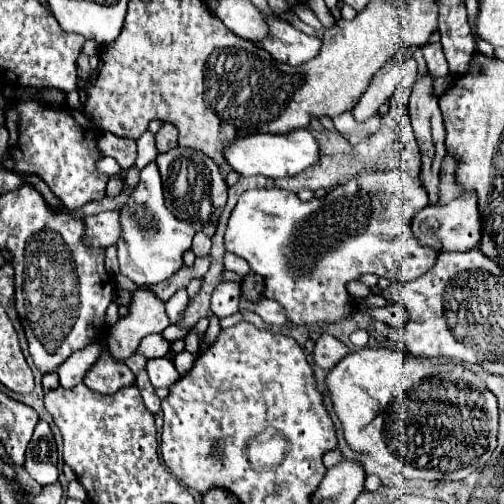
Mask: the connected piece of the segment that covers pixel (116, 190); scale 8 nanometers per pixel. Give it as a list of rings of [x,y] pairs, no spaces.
[[[121,174],[111,176],[109,182],[107,182],[107,196],[117,196],[117,194],[121,194],[123,186],[125,186],[125,178],[123,178]]]

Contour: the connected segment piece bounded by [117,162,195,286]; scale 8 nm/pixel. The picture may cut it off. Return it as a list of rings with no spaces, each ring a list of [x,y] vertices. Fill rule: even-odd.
[[[151,162],[141,170],[141,180],[129,204],[121,208],[123,234],[117,244],[121,274],[137,286],[159,284],[175,274],[183,264],[183,252],[191,248],[195,230],[189,222],[175,218],[163,204],[163,184],[157,164]]]

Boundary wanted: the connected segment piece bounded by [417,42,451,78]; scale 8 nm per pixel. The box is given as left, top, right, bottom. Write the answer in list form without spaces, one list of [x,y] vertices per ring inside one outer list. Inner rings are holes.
[[[427,42],[423,46],[417,46],[417,50],[423,54],[425,62],[427,62],[427,70],[433,74],[433,76],[451,76],[449,72],[449,64],[445,62],[445,56],[443,56],[443,48],[441,48],[441,42]]]

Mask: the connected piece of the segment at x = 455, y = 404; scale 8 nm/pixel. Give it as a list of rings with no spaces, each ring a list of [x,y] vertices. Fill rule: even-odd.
[[[361,348],[329,370],[325,390],[343,424],[343,436],[349,448],[389,466],[389,470],[381,470],[379,478],[383,482],[399,474],[399,466],[391,466],[395,460],[403,464],[401,474],[405,478],[463,480],[481,468],[497,446],[497,400],[475,372],[461,364],[425,364],[415,358],[405,358],[399,350]]]

